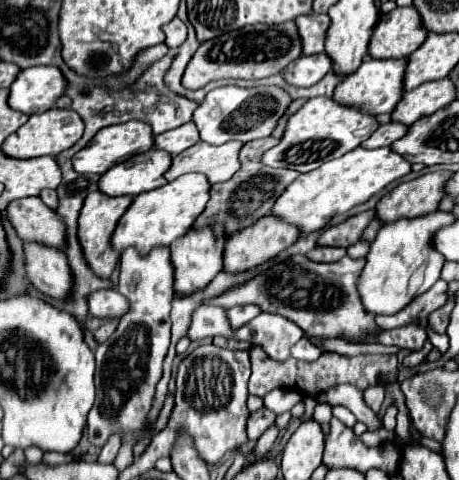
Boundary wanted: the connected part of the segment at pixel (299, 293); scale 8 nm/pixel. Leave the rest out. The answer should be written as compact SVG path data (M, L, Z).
M297 254L269 268L265 274L255 276L247 284L231 288L229 292L211 300L209 304L223 308L231 308L239 304L259 304L263 312L281 314L293 320L313 340L343 338L349 342L379 342L379 344L395 344L407 350L421 350L423 342L427 340L425 326L421 326L419 322L411 322L395 330L381 330L375 324L375 314L363 308L357 282L365 262L367 262L365 258L353 260L349 256L343 256L339 262L333 264L317 264L307 260L307 256Z

